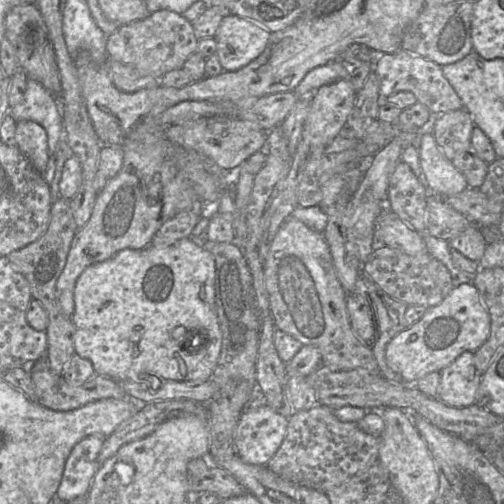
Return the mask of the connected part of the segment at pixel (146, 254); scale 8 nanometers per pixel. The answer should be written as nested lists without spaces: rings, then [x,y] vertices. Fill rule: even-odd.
[[[191,236],[180,239],[173,245],[164,248],[157,248],[150,244],[140,250],[123,249],[105,261],[90,265],[78,277],[74,287],[74,311],[71,317],[74,325],[75,353],[92,363],[95,374],[111,378],[118,383],[126,380],[138,382],[141,373],[152,373],[164,380],[174,381],[206,381],[212,379],[222,343],[222,333],[215,308],[215,275],[216,267],[213,254],[207,251],[199,240]],[[194,332],[200,332],[205,337],[206,344],[199,350],[193,350],[192,345],[190,345],[190,338]]]

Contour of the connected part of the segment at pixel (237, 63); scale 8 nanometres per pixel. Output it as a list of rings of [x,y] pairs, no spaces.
[[[226,12],[215,39],[215,54],[224,71],[244,67],[264,50],[270,32],[259,22]]]

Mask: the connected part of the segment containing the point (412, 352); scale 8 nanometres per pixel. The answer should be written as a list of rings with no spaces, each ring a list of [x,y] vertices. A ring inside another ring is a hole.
[[[472,283],[461,284],[454,287],[441,303],[428,308],[421,319],[393,337],[386,347],[386,362],[393,371],[402,376],[405,383],[415,384],[431,372],[440,372],[463,352],[476,351],[488,339],[490,331],[490,315],[477,288]]]

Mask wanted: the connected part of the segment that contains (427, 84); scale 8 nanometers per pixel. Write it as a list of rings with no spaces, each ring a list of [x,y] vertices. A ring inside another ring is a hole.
[[[403,49],[391,54],[379,55],[374,61],[374,69],[379,79],[379,95],[384,100],[390,95],[411,92],[417,103],[425,105],[434,115],[463,109],[463,103],[442,72],[442,67],[433,61],[413,55]]]

